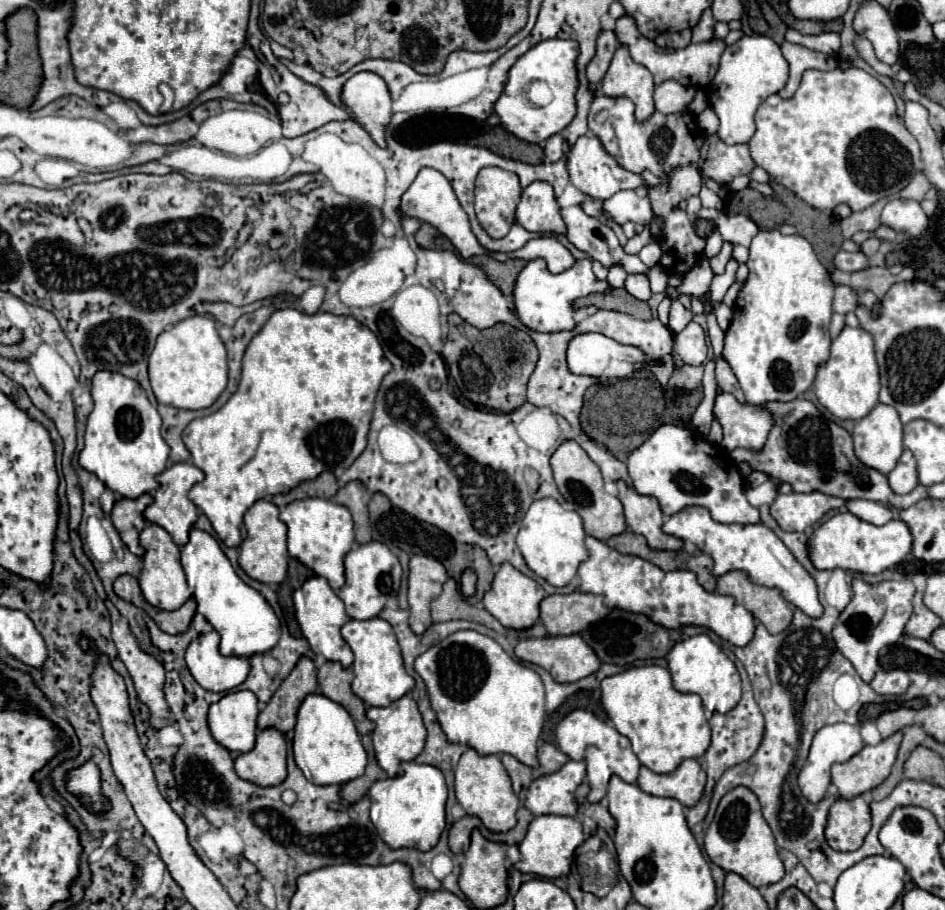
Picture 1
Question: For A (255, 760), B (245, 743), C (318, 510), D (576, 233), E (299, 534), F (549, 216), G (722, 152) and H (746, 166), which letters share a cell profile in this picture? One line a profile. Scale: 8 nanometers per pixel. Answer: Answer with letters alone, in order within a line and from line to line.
A
B
C E
D
F
G H

